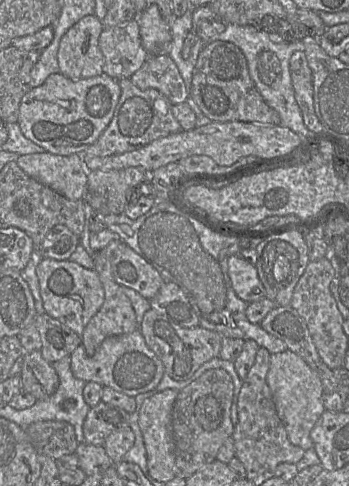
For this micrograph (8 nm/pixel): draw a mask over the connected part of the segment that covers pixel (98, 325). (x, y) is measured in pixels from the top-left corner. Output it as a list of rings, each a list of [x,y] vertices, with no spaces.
[[[115,238],[106,247],[94,253],[94,267],[104,289],[104,302],[98,312],[90,319],[83,333],[81,334],[81,344],[86,353],[92,356],[100,343],[107,337],[133,332],[137,329],[136,313],[128,296],[123,292],[122,286],[118,284],[111,271],[112,253],[122,241]]]

